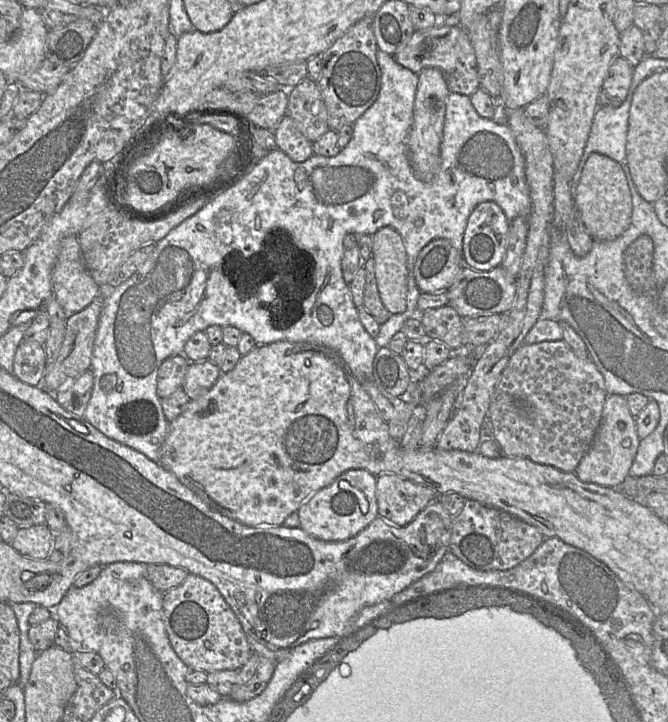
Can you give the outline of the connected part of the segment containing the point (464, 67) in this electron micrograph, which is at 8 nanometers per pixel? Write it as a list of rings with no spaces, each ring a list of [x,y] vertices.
[[[435,25],[425,30],[415,30],[409,41],[393,57],[398,64],[416,74],[419,74],[424,68],[432,67],[440,69],[446,80],[448,89],[452,93],[470,96],[480,87],[475,51],[466,30],[459,26]]]

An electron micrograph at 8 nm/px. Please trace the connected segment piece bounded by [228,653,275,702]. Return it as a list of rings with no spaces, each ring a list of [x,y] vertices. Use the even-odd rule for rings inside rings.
[[[252,653],[247,663],[238,670],[238,681],[228,698],[236,702],[246,702],[260,695],[267,687],[274,669],[274,662]]]

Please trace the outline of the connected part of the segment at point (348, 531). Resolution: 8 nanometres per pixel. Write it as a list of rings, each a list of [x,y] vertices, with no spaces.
[[[350,469],[330,485],[312,494],[298,509],[299,527],[307,534],[328,542],[341,542],[357,535],[377,516],[377,476],[365,469]]]

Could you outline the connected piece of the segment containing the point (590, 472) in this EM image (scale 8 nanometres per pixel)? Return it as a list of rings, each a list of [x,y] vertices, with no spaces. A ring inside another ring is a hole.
[[[617,394],[607,395],[592,444],[574,473],[586,483],[617,487],[629,476],[640,440],[635,417],[630,412],[626,397]]]

